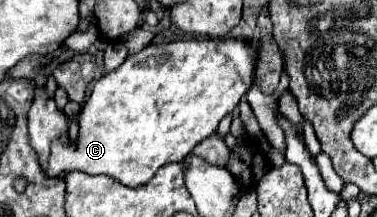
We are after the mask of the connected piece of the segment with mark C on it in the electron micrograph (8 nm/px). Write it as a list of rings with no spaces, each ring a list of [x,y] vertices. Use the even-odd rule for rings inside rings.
[[[176,40],[146,46],[142,52],[128,56],[120,68],[104,74],[94,84],[90,98],[74,118],[80,128],[78,138],[68,138],[66,142],[56,138],[52,142],[46,176],[56,178],[62,172],[70,174],[80,170],[92,176],[104,174],[128,188],[146,184],[158,168],[168,162],[182,162],[200,140],[216,132],[220,120],[234,110],[252,86],[254,62],[256,46],[244,40]]]

